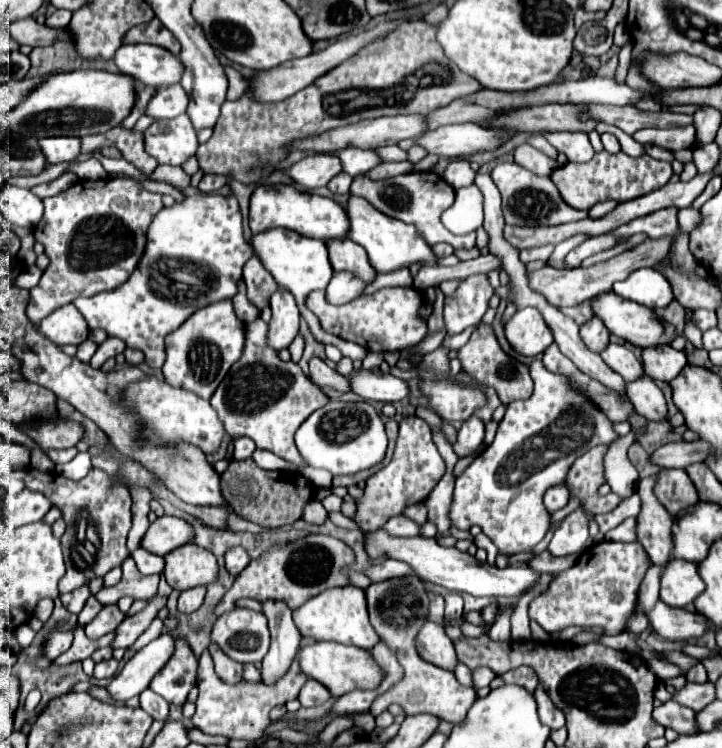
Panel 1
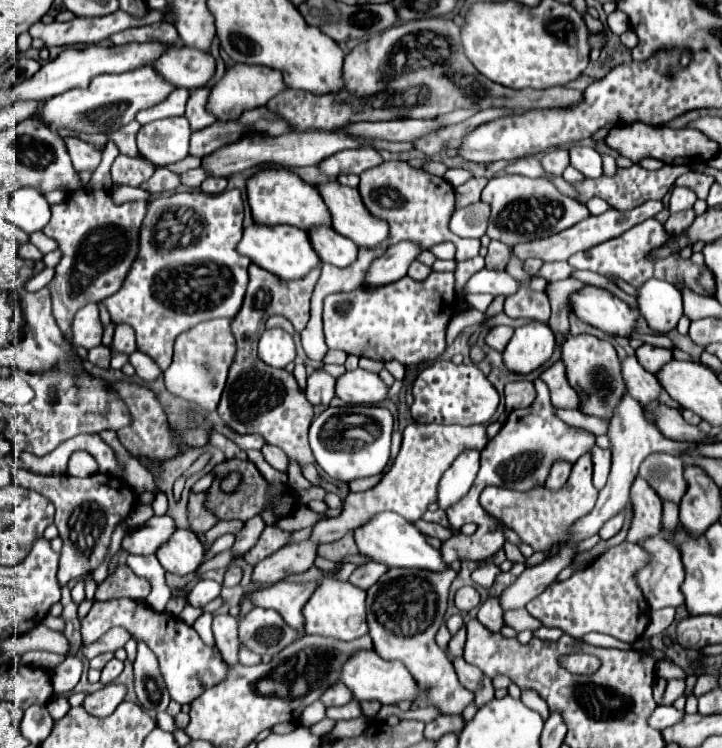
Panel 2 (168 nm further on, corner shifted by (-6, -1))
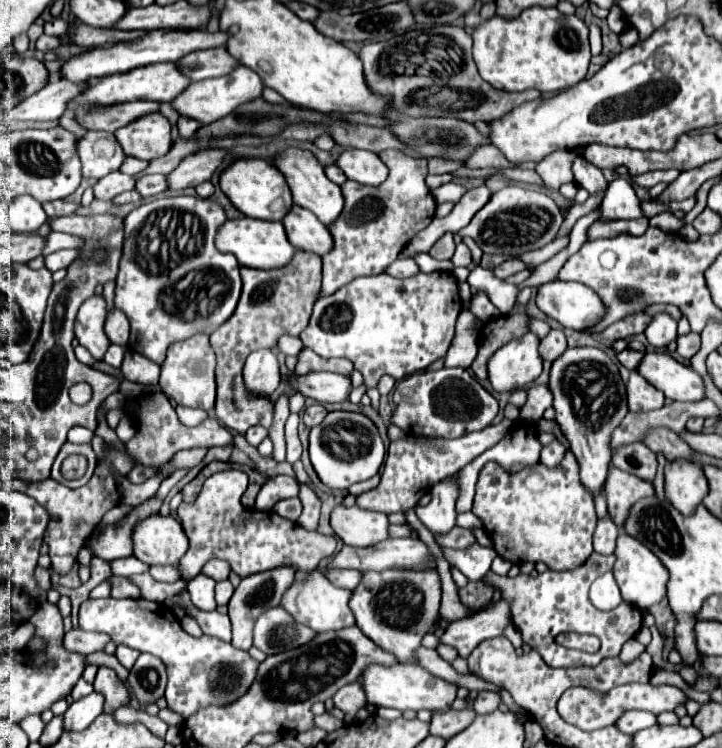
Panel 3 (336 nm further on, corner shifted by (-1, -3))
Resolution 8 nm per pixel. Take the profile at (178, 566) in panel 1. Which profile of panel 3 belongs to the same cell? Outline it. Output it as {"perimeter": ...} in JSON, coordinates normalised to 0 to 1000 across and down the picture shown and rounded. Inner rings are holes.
{"perimeter":[[[212,689],[190,699],[184,726],[184,742],[204,755],[245,755],[262,734],[251,699],[226,689]]]}

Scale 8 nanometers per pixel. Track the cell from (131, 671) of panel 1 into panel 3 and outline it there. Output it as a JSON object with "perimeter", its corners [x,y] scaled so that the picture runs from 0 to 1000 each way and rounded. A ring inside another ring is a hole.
{"perimeter":[[[126,926],[109,937],[101,937],[90,951],[87,972],[112,977],[143,953],[143,945],[145,945],[145,932],[140,926]]]}

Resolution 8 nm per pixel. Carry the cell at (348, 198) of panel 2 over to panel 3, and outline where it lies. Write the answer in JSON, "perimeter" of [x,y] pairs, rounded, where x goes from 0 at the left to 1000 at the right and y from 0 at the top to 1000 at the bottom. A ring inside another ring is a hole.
{"perimeter":[[[398,199],[395,205],[384,207],[384,215],[381,215],[381,223],[395,234],[400,250],[403,250],[403,258],[406,258],[406,271],[420,277],[420,279],[428,279],[431,285],[439,287],[439,293],[456,303],[461,301],[470,287],[472,287],[472,279],[478,274],[478,263],[472,258],[472,250],[464,247],[461,242],[453,239],[447,223],[439,218],[439,213],[428,205],[428,202],[417,202],[417,199]]]}

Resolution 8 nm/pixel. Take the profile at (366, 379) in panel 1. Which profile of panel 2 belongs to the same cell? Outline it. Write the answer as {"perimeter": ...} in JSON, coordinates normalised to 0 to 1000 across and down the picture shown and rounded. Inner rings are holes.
{"perimeter":[[[493,493],[465,504],[465,531],[485,541],[518,541],[535,531],[529,507],[512,496]]]}

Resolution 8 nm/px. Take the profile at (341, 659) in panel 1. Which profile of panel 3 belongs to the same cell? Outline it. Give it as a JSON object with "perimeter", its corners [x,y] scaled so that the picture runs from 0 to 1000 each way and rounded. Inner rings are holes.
{"perimeter":[[[514,886],[506,892],[506,897],[500,900],[500,916],[508,932],[511,943],[519,945],[544,945],[544,948],[594,948],[594,951],[616,951],[627,934],[630,934],[630,916],[622,916],[619,910],[611,910],[608,905],[591,900],[586,892],[578,889],[525,889],[525,886]]]}

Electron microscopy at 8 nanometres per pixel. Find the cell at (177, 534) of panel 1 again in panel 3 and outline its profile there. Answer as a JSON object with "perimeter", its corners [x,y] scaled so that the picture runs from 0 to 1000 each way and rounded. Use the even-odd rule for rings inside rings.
{"perimeter":[[[209,664],[201,672],[190,675],[170,697],[165,697],[162,702],[145,705],[137,715],[123,721],[123,729],[132,739],[132,745],[148,747],[148,750],[181,745],[184,742],[184,707],[187,707],[187,702],[209,689],[220,689],[220,678],[223,678],[223,672],[215,664]]]}

